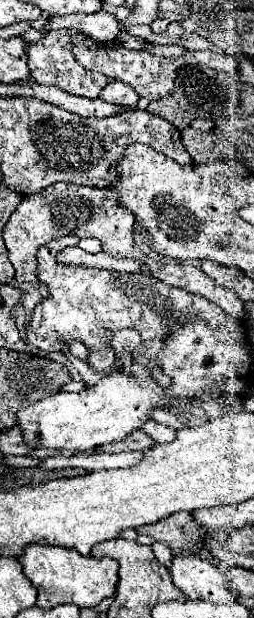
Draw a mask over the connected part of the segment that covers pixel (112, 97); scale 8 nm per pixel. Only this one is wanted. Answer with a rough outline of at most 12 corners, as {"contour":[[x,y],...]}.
{"contour":[[108,82],[100,98],[136,106],[138,94],[124,82]]}

